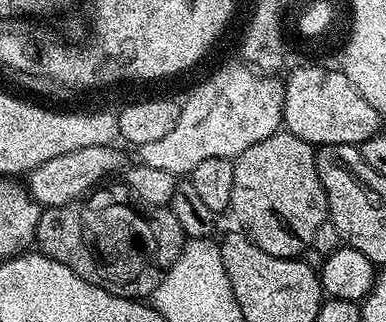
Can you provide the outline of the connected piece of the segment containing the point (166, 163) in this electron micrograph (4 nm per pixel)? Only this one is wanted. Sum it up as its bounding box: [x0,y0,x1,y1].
[137,62,285,178]

